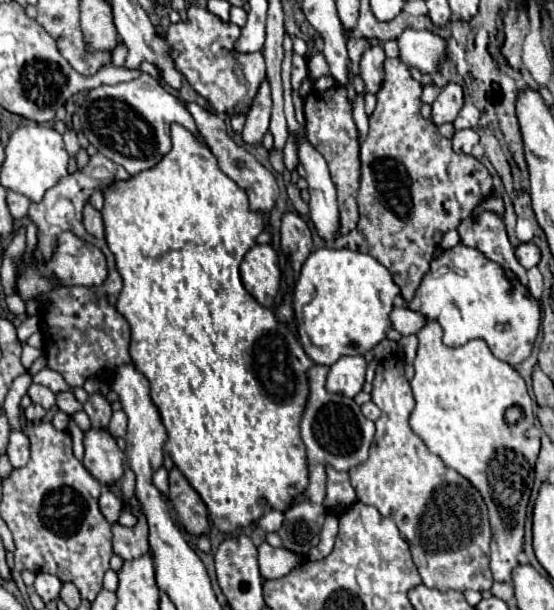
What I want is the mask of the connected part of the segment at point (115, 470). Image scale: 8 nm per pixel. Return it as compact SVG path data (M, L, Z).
M87 429L83 435L83 465L103 485L117 483L123 477L123 451L107 429Z

